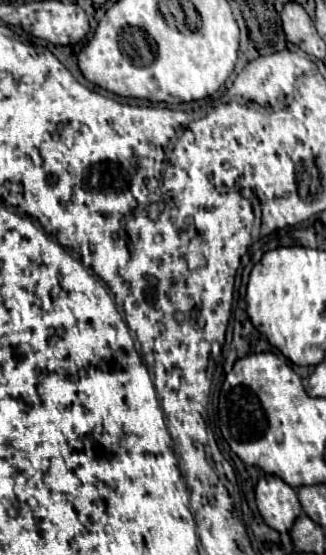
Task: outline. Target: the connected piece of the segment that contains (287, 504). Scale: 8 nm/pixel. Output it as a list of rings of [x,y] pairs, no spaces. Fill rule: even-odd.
[[[264,475],[256,485],[256,505],[266,525],[286,533],[302,513],[296,491],[276,475]]]

